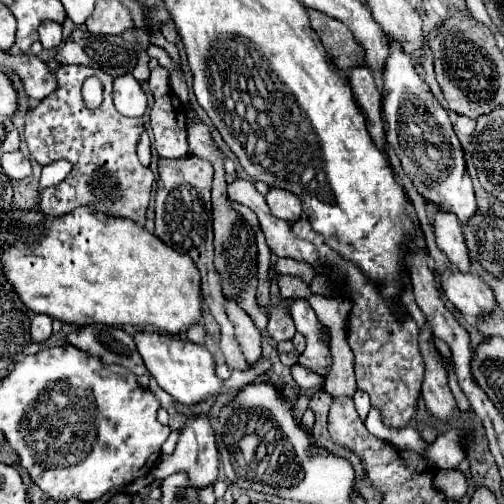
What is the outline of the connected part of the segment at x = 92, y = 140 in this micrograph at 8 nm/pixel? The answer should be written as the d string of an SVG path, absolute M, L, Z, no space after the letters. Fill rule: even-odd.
M69 64L61 66L55 72L55 78L55 92L51 92L27 112L23 138L27 142L29 154L39 164L51 164L63 158L73 164L73 170L61 184L41 192L41 212L47 218L57 218L85 204L93 206L97 212L115 218L131 218L135 224L145 226L145 212L153 186L151 168L141 166L137 160L137 144L145 132L145 120L125 118L115 110L111 100L113 76L105 72L81 64ZM89 74L97 76L105 86L105 100L97 110L87 110L81 98L81 84Z

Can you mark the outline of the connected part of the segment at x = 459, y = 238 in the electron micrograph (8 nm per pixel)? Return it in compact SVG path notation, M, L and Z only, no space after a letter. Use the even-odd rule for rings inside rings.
M439 212L435 216L433 230L435 230L437 246L445 252L445 256L451 260L451 264L455 268L459 268L461 272L469 272L471 258L469 258L469 250L467 250L465 236L463 236L457 216L453 216L449 212Z

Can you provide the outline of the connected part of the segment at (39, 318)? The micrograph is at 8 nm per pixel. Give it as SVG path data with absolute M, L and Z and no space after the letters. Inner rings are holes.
M37 314L31 322L31 336L33 336L33 342L41 344L45 342L49 336L51 336L51 318L45 316L45 314Z

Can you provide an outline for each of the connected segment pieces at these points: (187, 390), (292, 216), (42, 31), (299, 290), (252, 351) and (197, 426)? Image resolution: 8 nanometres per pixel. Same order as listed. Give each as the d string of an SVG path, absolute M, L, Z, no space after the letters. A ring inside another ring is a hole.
M151 330L135 334L135 344L137 344L137 350L143 356L143 362L145 362L147 370L151 372L151 376L177 402L181 402L185 406L197 406L197 404L205 402L207 398L215 398L221 392L223 380L215 374L213 356L209 354L209 350L205 346L193 344L179 336L167 338L167 334L151 332Z
M271 188L265 200L273 216L287 220L287 222L295 222L297 218L301 218L301 202L295 194L279 190L279 188Z
M47 20L39 26L39 40L41 40L43 48L51 50L51 48L59 46L61 38L63 38L63 26L61 24L55 24L53 20Z
M283 276L283 286L279 286L281 298L295 298L295 296L305 296L307 298L307 284L295 276Z
M227 302L227 316L235 326L235 338L245 360L249 364L255 364L261 358L261 332L235 302Z
M197 416L187 420L187 424L181 428L181 438L177 442L177 448L171 456L161 456L155 464L155 468L151 470L151 476L155 480L165 480L173 474L185 472L191 486L195 490L203 490L209 484L215 484L219 478L219 452L217 452L217 444L215 444L215 436L211 430L211 424L205 416Z

